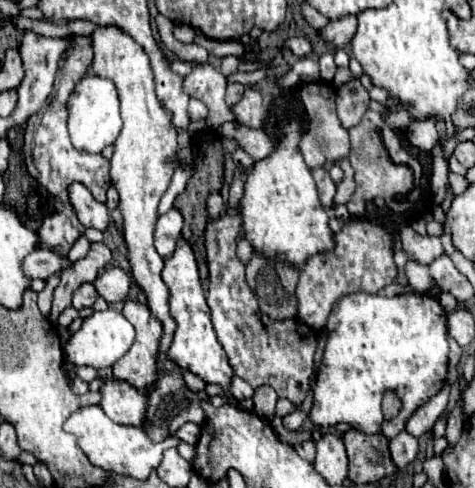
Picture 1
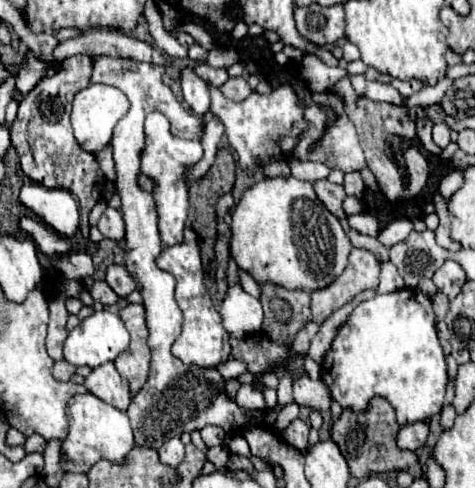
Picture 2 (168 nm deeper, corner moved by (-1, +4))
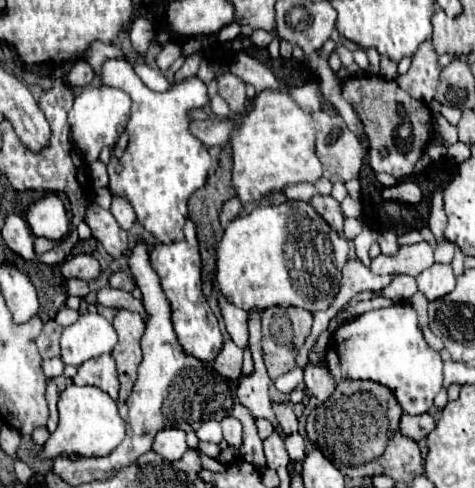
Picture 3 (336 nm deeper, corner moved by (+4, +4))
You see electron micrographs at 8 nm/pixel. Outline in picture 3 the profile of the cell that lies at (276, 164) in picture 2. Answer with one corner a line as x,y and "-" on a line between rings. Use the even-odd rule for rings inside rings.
298,183
286,189
286,197
294,201
310,201
314,195
316,195
316,187
310,183

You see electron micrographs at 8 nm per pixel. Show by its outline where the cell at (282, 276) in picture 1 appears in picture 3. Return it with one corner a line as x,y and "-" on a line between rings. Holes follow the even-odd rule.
270,307
262,315
262,351
264,351
264,363
268,369
270,379
276,379
292,369
296,369
296,353
304,345
306,337
312,329
312,313
296,307

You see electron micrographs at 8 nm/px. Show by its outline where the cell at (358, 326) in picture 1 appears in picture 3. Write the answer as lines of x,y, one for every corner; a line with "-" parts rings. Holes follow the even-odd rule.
408,303
368,311
350,323
344,323
330,337
326,359
328,371
336,381
350,377
382,383
396,395
404,413
410,415
426,413
434,405
436,393
442,389
440,353
430,349
424,341
416,311

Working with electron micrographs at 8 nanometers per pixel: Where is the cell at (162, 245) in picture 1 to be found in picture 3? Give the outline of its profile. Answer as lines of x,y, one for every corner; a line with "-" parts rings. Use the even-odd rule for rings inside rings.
122,57
106,59
102,63
100,81
102,85
120,87
132,97
132,117
126,127
128,145
120,157
112,153
112,159
106,165
108,191
126,199
136,213
136,221
160,243
182,241
182,225
188,219
186,205
190,195
198,187
204,187
212,163
208,149
190,133
190,111
202,109
210,101
206,83
192,77
158,93
148,89
134,73
130,61

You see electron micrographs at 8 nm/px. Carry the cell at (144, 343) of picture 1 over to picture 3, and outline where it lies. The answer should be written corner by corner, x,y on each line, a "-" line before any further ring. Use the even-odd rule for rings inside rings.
122,309
114,315
114,329
118,333
118,343
112,351
112,357
118,367
118,377
120,377
118,401
126,401
136,381
136,369
142,361
140,339
144,335
146,325
138,313

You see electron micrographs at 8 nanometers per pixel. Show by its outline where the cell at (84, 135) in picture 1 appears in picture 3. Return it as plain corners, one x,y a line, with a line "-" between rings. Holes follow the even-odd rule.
84,87
82,93
74,99
72,109
68,111
68,123
72,127
72,139
74,147
78,149
80,157
86,163
92,163
98,159
98,153
102,147
110,145
114,147
120,133
126,129
126,123
130,119
130,95
116,87

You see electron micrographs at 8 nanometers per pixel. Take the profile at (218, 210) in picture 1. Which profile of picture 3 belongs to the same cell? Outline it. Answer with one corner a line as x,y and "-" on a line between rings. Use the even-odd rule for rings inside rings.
238,197
228,199
228,201
224,203
222,211
220,211
220,221
222,221
222,225
228,225
230,221
234,221
234,217
240,217
242,211
244,211
244,205
242,205
242,201
240,201

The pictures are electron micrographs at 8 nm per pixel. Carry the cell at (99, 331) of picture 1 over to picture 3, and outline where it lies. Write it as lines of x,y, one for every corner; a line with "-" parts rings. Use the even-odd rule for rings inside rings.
86,313
74,325
62,331
62,361
66,365
82,365
102,353
110,353
118,337
110,321
100,313

